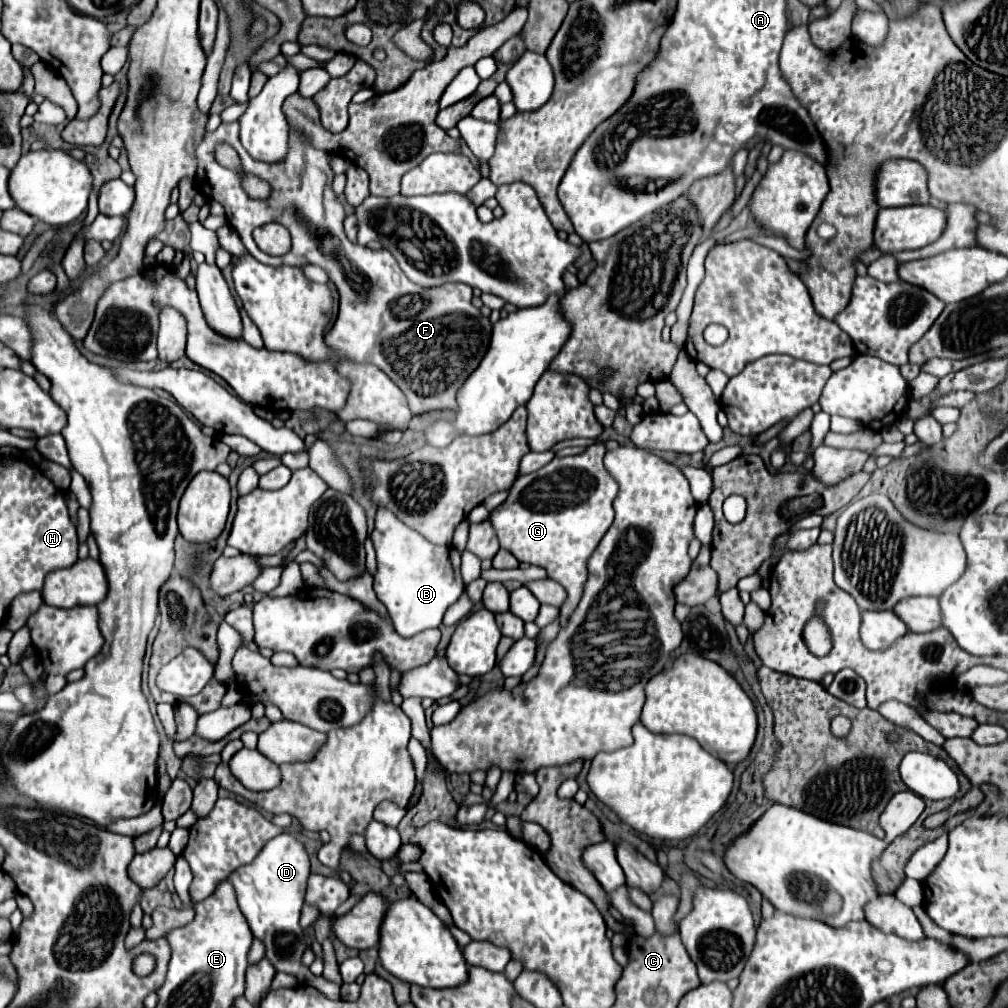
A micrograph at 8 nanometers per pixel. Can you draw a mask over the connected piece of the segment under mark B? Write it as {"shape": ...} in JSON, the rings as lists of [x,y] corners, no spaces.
{"shape":[[[387,508],[377,510],[375,530],[371,532],[371,540],[373,540],[375,552],[377,552],[375,592],[377,592],[377,598],[389,610],[389,616],[393,620],[397,633],[404,638],[409,638],[427,628],[439,628],[445,610],[453,602],[457,602],[459,596],[463,594],[463,580],[461,580],[461,572],[459,572],[459,564],[461,564],[459,552],[453,546],[431,544],[417,530],[413,530],[413,528],[405,526],[401,520],[397,520],[393,516],[393,512],[389,512]]]}

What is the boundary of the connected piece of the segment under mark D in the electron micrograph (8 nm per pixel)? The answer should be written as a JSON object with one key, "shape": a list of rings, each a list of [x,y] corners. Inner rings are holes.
{"shape":[[[287,834],[269,840],[251,864],[237,868],[237,872],[233,872],[227,880],[233,882],[239,908],[251,926],[253,938],[265,944],[265,958],[273,964],[273,968],[277,972],[295,976],[299,984],[309,984],[321,990],[331,1000],[339,1000],[341,998],[339,984],[333,984],[323,976],[313,976],[309,968],[303,966],[301,962],[301,956],[307,950],[307,942],[299,926],[299,914],[305,902],[307,878],[309,878],[309,856],[303,844]]]}

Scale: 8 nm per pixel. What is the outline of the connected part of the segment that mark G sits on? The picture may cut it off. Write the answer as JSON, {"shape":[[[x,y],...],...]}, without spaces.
{"shape":[[[593,444],[577,456],[553,458],[541,470],[521,476],[513,484],[507,500],[499,508],[495,508],[491,514],[491,522],[497,530],[501,548],[509,550],[519,562],[527,562],[527,564],[545,568],[547,576],[553,578],[555,582],[559,582],[567,590],[567,600],[561,606],[561,626],[565,626],[569,614],[575,610],[575,606],[583,594],[583,586],[587,580],[587,558],[597,548],[603,534],[609,530],[611,504],[619,492],[619,484],[603,466],[603,454],[605,454],[605,446]]]}

